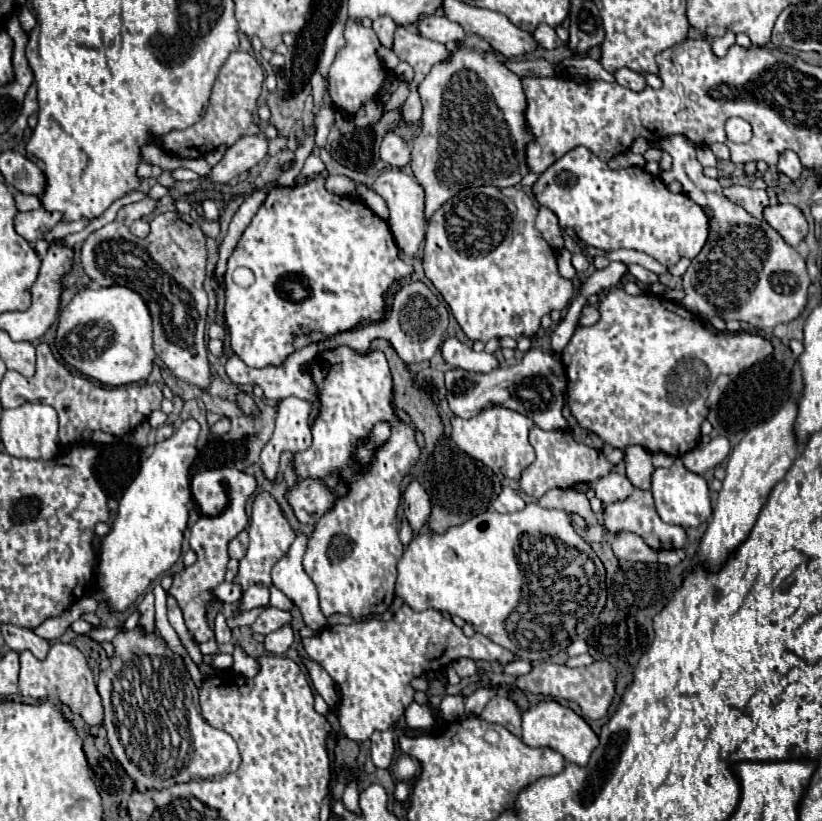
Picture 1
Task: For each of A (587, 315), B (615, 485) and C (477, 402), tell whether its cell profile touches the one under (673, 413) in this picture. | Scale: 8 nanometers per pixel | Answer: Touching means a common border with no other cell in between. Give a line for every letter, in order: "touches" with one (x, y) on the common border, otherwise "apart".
A: touches (596, 322)
B: apart
C: touches (565, 376)

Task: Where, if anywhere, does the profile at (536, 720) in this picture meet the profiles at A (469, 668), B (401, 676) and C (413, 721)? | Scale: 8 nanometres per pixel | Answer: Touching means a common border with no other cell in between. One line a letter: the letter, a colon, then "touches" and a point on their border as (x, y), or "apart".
A: apart
B: apart
C: apart

